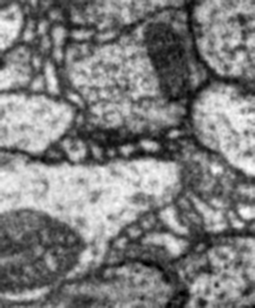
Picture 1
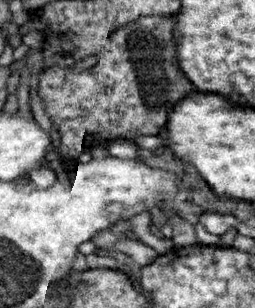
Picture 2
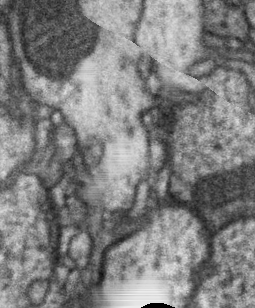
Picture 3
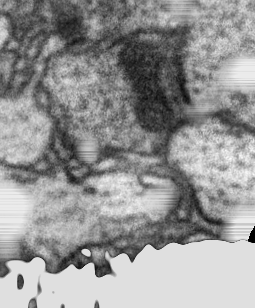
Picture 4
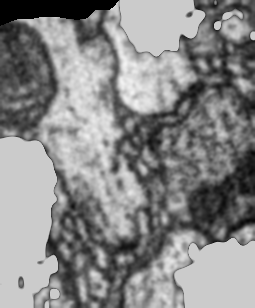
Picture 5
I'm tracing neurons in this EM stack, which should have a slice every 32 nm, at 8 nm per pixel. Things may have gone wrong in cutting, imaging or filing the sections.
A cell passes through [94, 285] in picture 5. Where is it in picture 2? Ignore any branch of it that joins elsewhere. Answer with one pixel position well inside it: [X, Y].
[218, 224]

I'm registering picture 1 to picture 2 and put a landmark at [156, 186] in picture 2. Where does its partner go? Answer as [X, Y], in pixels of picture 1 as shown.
[184, 176]

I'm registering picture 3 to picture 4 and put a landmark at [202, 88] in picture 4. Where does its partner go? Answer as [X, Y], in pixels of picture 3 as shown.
[235, 241]

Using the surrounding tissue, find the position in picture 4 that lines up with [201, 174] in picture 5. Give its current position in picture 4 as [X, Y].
[125, 110]

